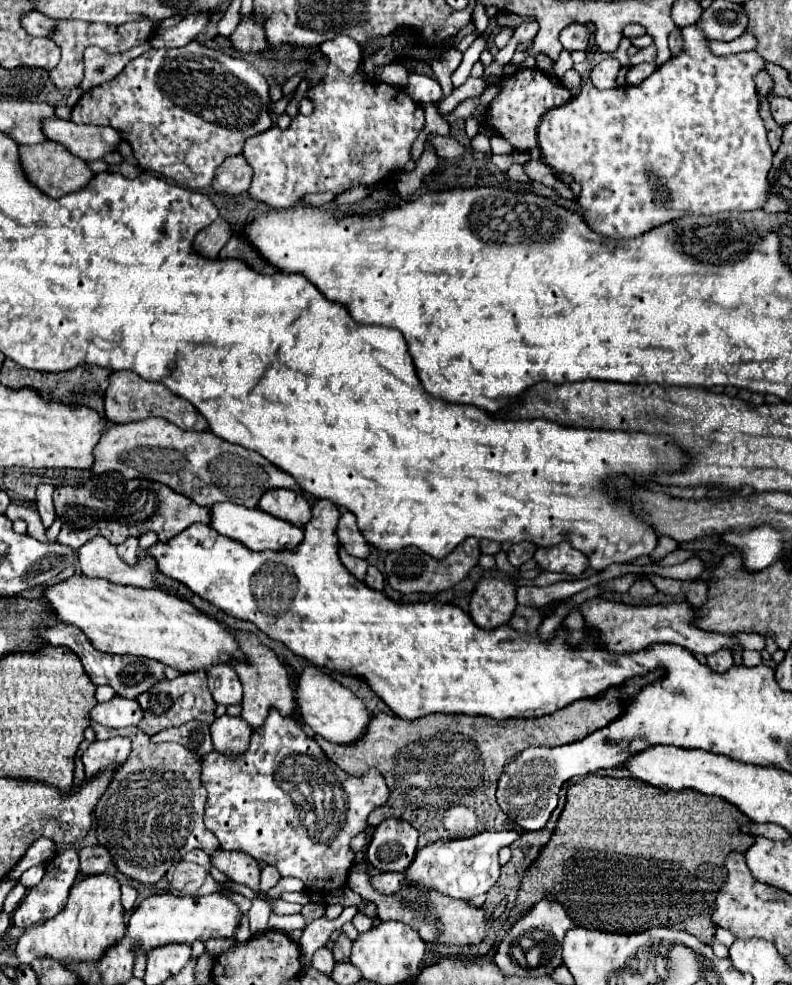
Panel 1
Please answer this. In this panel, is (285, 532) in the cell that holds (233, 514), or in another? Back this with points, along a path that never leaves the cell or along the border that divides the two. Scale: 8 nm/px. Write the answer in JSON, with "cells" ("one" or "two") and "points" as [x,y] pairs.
{"cells":"one","points":[[259,522]]}

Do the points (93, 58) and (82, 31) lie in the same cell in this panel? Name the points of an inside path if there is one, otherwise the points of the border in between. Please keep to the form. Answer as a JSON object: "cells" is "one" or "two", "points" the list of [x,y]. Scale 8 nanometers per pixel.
{"cells":"two","points":[[80,87],[85,74],[83,55],[89,47],[98,47],[110,54],[121,54],[138,46]]}

